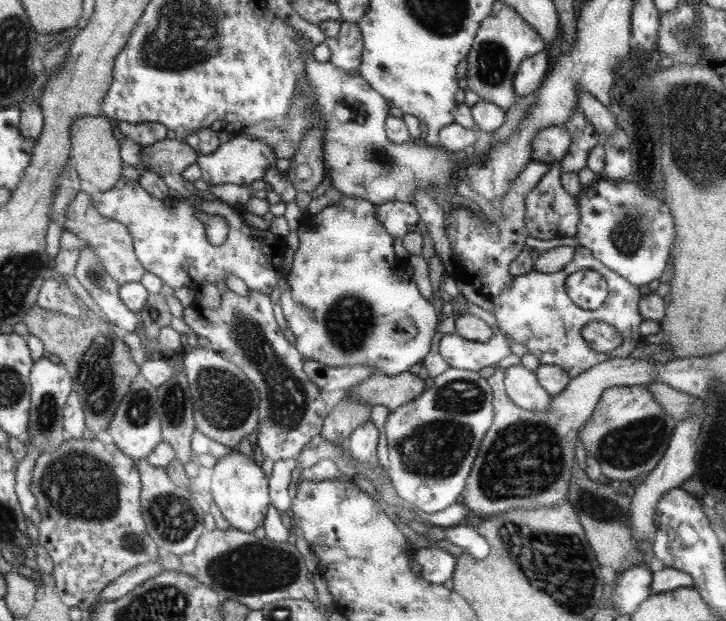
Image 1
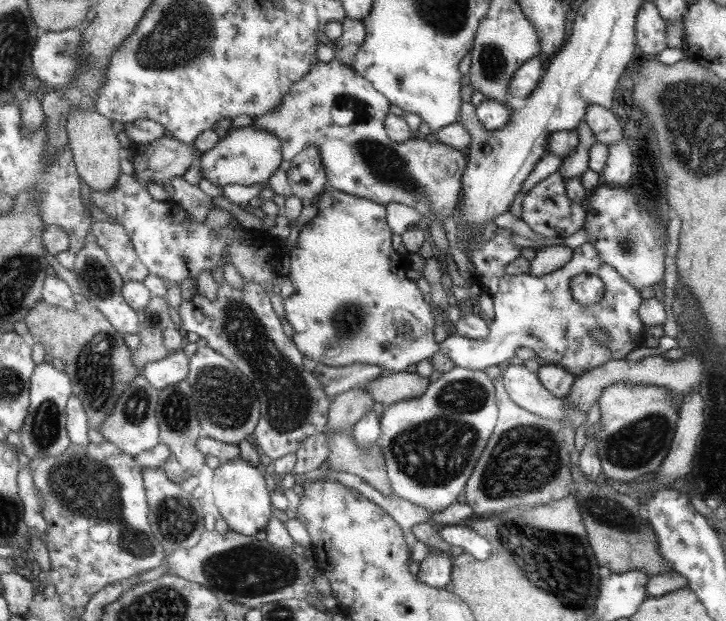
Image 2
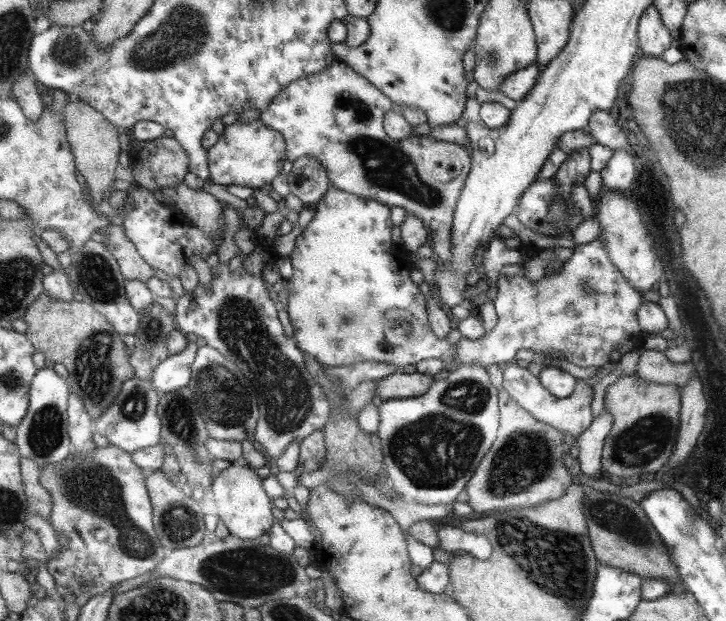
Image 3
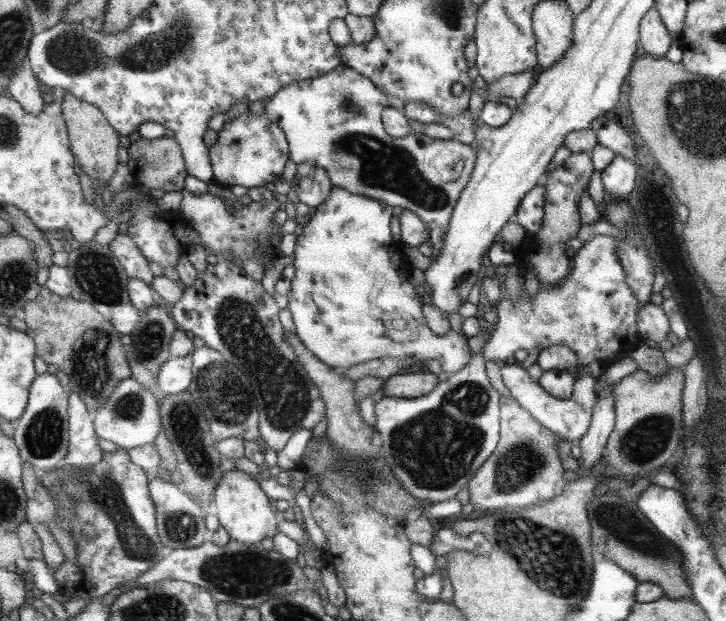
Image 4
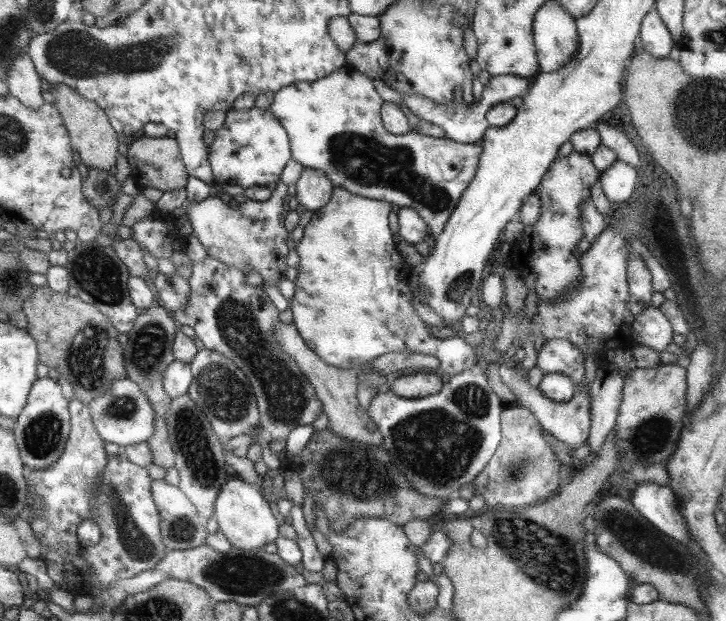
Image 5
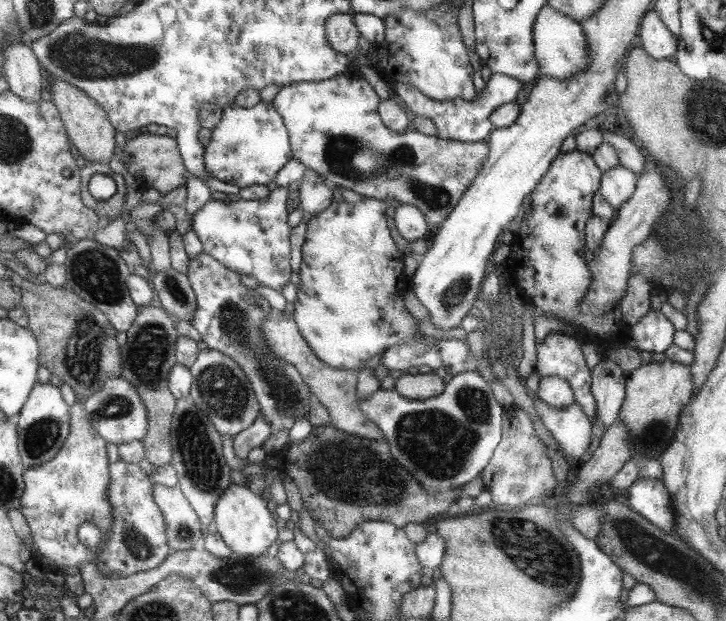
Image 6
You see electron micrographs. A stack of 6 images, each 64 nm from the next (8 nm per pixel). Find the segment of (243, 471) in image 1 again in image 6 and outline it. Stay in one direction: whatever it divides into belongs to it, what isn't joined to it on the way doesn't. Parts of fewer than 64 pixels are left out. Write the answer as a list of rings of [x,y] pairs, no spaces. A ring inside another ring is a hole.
[[[233,483],[222,493],[216,505],[216,526],[232,552],[240,556],[264,555],[264,550],[278,540],[278,526],[272,511],[264,504],[262,496],[254,494],[250,486]]]

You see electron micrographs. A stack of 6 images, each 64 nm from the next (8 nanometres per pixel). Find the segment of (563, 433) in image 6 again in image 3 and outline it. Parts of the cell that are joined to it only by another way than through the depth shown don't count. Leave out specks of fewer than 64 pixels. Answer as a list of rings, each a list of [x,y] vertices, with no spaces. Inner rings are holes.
[[[512,362],[508,364],[508,367],[503,372],[503,387],[514,400],[517,400],[517,403],[522,408],[530,412],[538,421],[545,422],[559,431],[580,436],[593,421],[590,404],[594,391],[587,386],[587,382],[584,379],[577,379],[575,389],[570,396],[556,398],[542,386],[538,377],[532,375],[527,368],[520,367],[516,362]]]

